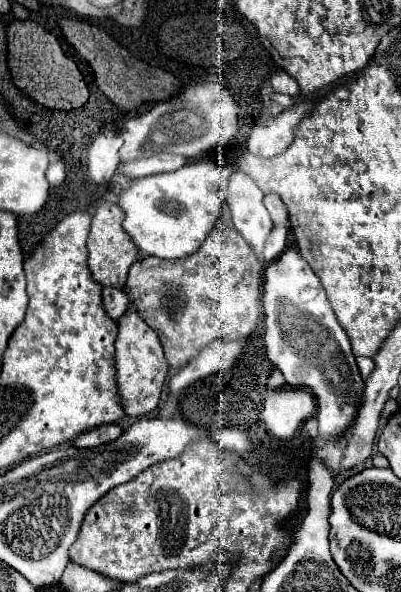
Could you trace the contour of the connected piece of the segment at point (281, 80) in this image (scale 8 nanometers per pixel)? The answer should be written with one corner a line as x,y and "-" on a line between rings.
278,73
272,77
272,87
276,93
286,93
286,95
298,95
298,83
288,75
288,73

